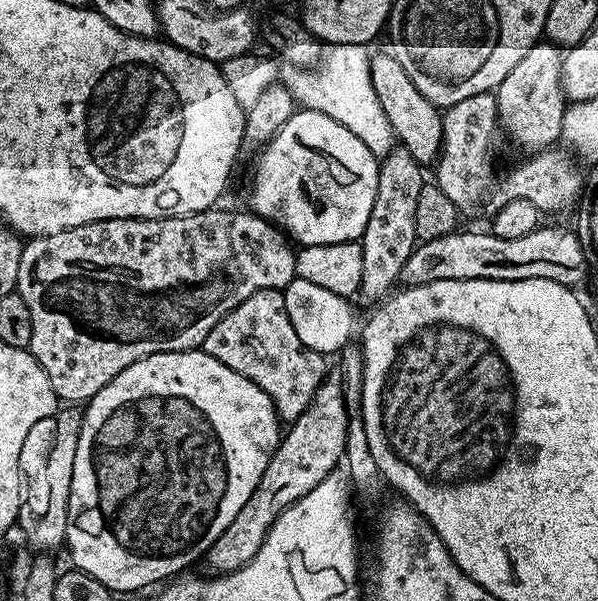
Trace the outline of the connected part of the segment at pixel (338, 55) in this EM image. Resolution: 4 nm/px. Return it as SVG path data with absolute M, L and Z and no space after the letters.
M330 45L319 64L312 69L282 68L280 80L291 91L294 102L302 109L314 109L347 127L378 159L395 147L395 136L387 114L379 103L371 79L370 50L364 45Z

